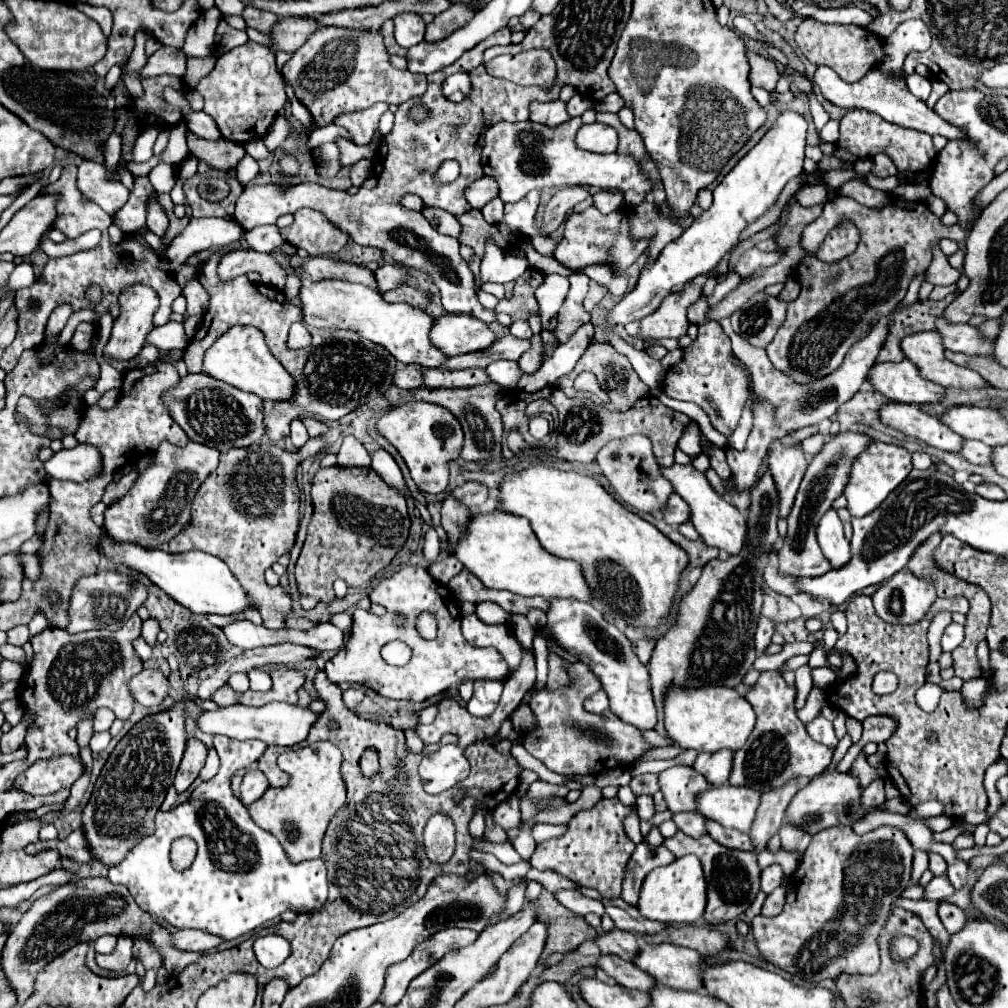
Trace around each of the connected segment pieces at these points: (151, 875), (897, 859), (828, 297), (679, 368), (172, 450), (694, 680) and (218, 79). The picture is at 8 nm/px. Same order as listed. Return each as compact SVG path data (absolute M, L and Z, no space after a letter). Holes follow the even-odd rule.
M214 736L214 748L220 756L218 774L196 786L184 804L168 812L160 810L154 834L140 840L120 864L112 866L108 880L126 886L136 904L154 918L164 918L176 928L200 928L234 940L286 910L300 914L322 908L328 898L328 878L322 858L292 864L278 838L260 828L232 794L230 778L240 768L250 768L264 754L266 744ZM180 836L194 838L198 844L196 860L184 872L176 872L170 862L170 846Z
M834 826L812 836L806 848L794 880L790 880L796 890L786 892L784 910L776 918L756 916L754 918L754 938L760 956L774 966L798 976L806 982L820 982L824 978L838 978L840 974L874 974L880 968L878 954L878 932L886 922L892 908L892 900L902 894L910 882L912 872L912 844L906 834L894 826L880 826L864 836L852 832L850 826Z
M840 196L826 202L824 212L802 232L800 246L808 250L796 266L796 280L802 292L788 304L786 322L766 348L774 368L798 384L822 380L838 370L846 352L866 336L874 322L886 316L906 296L908 284L916 274L928 270L932 246L943 238L962 242L966 232L962 232L958 224L950 228L942 226L940 218L928 210L926 202L890 198L882 208L868 208L854 198ZM844 220L850 220L860 230L856 252L832 264L822 262L816 250L824 242L824 236Z
M702 298L688 309L688 319L698 325L698 338L692 342L692 346L684 348L684 358L666 372L662 390L670 398L698 404L708 414L712 426L720 434L730 436L740 420L742 406L750 396L750 382L746 372L730 362L730 338L716 320L707 319L708 310L709 305Z
M188 442L182 448L162 444L162 448L158 448L158 452L154 454L154 464L138 474L138 480L124 498L106 508L104 530L110 532L110 536L118 536L118 540L134 540L144 548L156 548L172 540L190 522L190 504L200 484L218 466L218 458L220 452L216 448L208 448L196 442ZM160 500L162 522L154 522L152 512L160 506Z
M766 470L766 474L756 482L756 486L750 490L750 508L748 508L750 512L748 512L748 534L746 534L746 542L744 542L744 548L740 550L740 554L734 554L734 556L728 556L728 558L716 558L716 560L710 560L706 566L704 566L704 572L702 572L702 578L696 582L696 586L690 590L690 594L686 594L684 598L682 598L682 602L680 602L680 612L678 612L678 622L676 622L676 626L672 626L668 632L666 632L666 636L662 638L662 640L658 640L656 642L656 648L654 648L654 652L652 652L652 658L650 658L650 664L648 664L648 670L650 670L650 678L652 678L652 692L654 692L654 702L656 702L656 710L658 710L658 722L656 722L656 726L654 726L654 730L660 734L660 736L666 736L668 740L670 740L670 736L668 736L668 732L666 732L666 728L664 728L664 700L666 700L666 694L668 694L668 690L670 690L670 686L678 686L678 688L702 688L702 686L730 686L730 688L734 688L734 686L738 686L738 682L742 682L742 678L746 676L746 672L750 670L750 666L752 666L752 662L754 662L754 658L756 658L756 652L754 652L754 628L756 628L756 622L758 622L758 616L760 616L760 608L762 608L762 584L764 584L764 568L766 568L766 564L768 564L768 560L770 560L770 554L772 554L772 550L774 550L774 544L776 544L776 540L780 538L778 536L778 530L776 530L776 522L778 522L778 488L776 488L776 482L774 482L774 478L772 478L772 474L770 474L770 470Z
M252 40L218 58L214 70L198 82L196 92L204 98L202 110L214 118L222 136L238 144L262 138L288 100L274 54Z

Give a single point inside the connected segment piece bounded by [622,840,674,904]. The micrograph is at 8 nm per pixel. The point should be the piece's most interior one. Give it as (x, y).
(645, 858)

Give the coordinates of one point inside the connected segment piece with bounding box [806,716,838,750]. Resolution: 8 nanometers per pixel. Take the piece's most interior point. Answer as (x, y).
(821, 730)

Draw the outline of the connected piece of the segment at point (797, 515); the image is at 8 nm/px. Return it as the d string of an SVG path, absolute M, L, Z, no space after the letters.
M840 432L838 436L828 436L824 448L820 454L816 454L804 474L804 480L800 484L800 490L796 494L796 502L788 514L788 532L782 540L782 548L778 550L778 570L782 576L822 576L826 574L832 566L830 560L822 554L816 542L816 526L826 512L826 508L832 508L832 500L842 494L842 488L846 486L848 474L850 474L850 464L866 444L872 440L864 434L854 434L854 432Z

